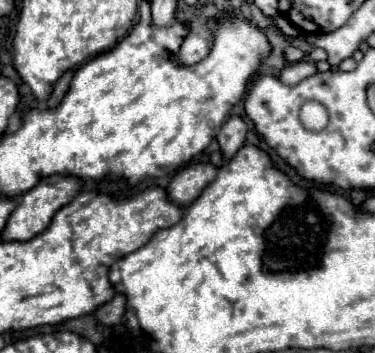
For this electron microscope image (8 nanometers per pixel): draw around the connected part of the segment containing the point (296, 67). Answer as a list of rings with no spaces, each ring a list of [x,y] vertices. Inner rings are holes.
[[[294,62],[288,64],[282,72],[280,72],[280,80],[288,86],[296,86],[298,82],[302,82],[304,78],[312,76],[316,72],[316,64],[314,62]]]

